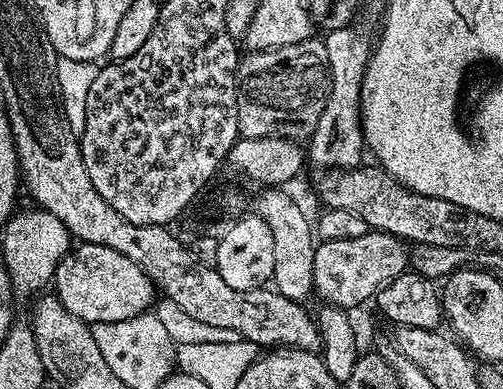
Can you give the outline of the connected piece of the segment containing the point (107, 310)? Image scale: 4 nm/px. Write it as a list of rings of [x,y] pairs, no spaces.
[[[80,243],[69,251],[57,264],[54,292],[65,311],[92,325],[134,319],[149,312],[154,305],[154,286],[142,267],[130,263],[119,251],[101,245]]]

